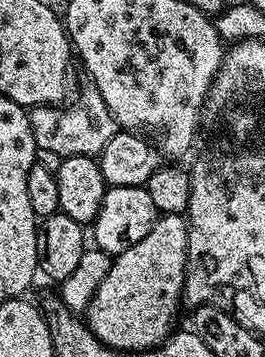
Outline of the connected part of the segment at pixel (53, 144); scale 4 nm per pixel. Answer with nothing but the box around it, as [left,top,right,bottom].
[28,83,119,159]

